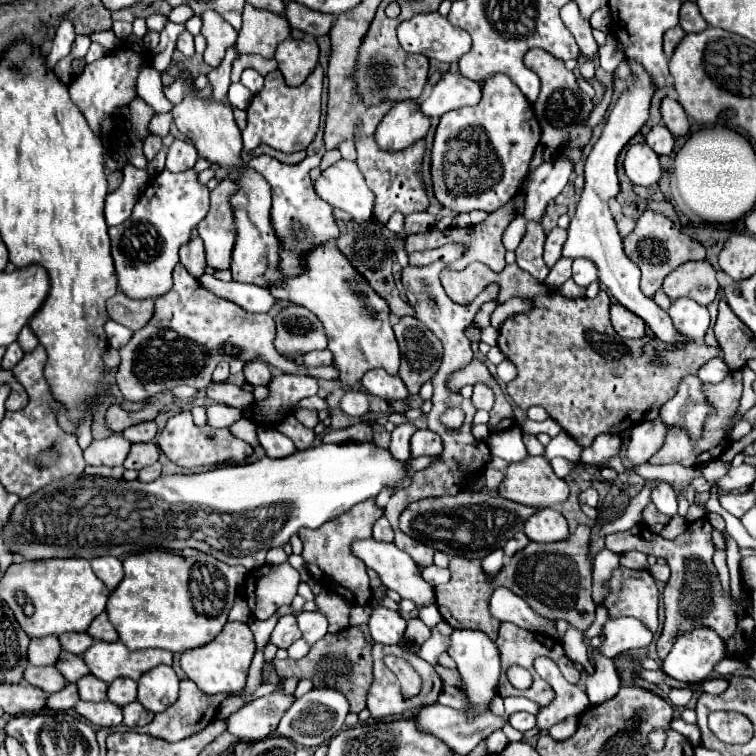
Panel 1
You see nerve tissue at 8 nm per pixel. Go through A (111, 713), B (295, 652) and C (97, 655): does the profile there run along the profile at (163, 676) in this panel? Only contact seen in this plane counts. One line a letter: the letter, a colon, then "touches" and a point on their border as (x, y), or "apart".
A: apart
B: apart
C: touches (152, 668)

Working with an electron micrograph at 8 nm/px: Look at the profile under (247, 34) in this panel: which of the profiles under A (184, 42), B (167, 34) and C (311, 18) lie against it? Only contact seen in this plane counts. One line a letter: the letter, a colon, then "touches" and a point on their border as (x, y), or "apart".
A: apart
B: apart
C: touches (288, 20)

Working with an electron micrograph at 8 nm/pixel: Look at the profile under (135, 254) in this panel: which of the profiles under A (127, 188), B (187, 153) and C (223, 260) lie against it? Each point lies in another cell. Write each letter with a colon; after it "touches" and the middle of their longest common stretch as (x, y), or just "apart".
A: touches (132, 208)
B: touches (179, 171)
C: touches (208, 210)

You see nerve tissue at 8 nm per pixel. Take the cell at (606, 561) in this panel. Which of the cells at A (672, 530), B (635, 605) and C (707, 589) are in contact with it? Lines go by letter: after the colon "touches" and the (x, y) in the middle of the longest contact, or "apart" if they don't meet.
A: apart
B: touches (606, 584)
C: touches (611, 551)

